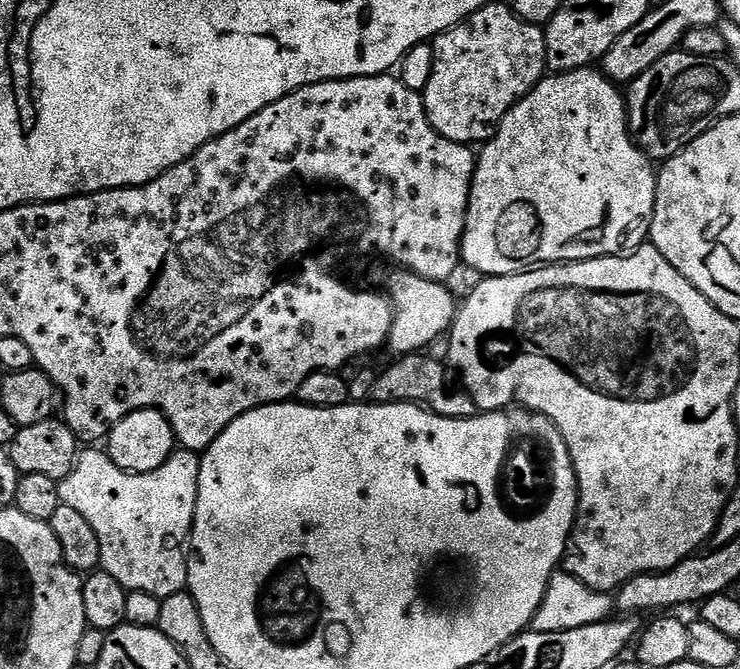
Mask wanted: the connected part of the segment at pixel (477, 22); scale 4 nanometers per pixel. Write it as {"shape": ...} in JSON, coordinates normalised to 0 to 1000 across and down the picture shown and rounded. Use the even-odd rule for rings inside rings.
{"shape":[[[666,3],[631,24],[626,33],[591,54],[582,67],[586,75],[586,111],[581,111],[581,123],[570,139],[578,179],[586,194],[604,209],[634,218],[649,218],[664,209],[682,170],[735,118],[741,102],[735,42],[700,27],[685,4]]]}

